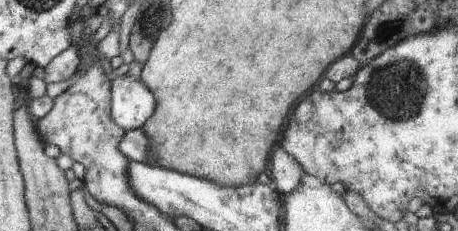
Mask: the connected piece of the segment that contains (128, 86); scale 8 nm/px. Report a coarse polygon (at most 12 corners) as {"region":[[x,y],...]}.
{"region":[[129,75],[112,78],[112,120],[142,129],[156,109],[152,92]]}

